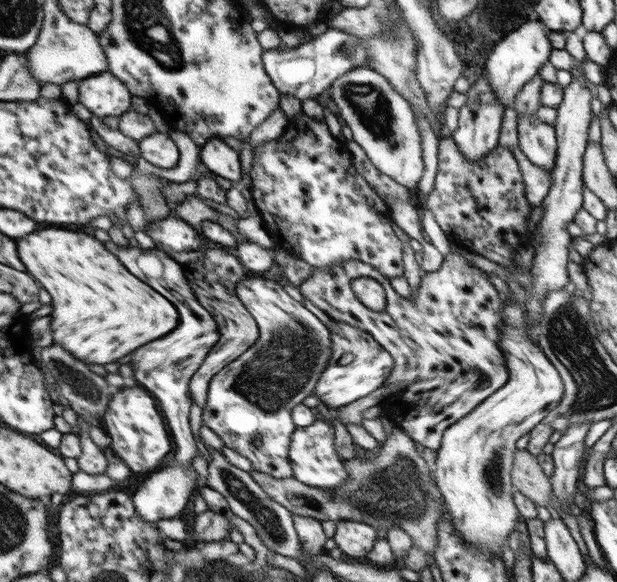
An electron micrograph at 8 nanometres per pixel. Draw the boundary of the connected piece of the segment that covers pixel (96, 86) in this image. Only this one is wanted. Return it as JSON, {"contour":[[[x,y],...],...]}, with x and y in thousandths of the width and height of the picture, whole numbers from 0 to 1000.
{"contour":[[[167,124],[130,139],[130,177],[157,201],[186,201],[209,184],[206,148],[180,125]]]}

